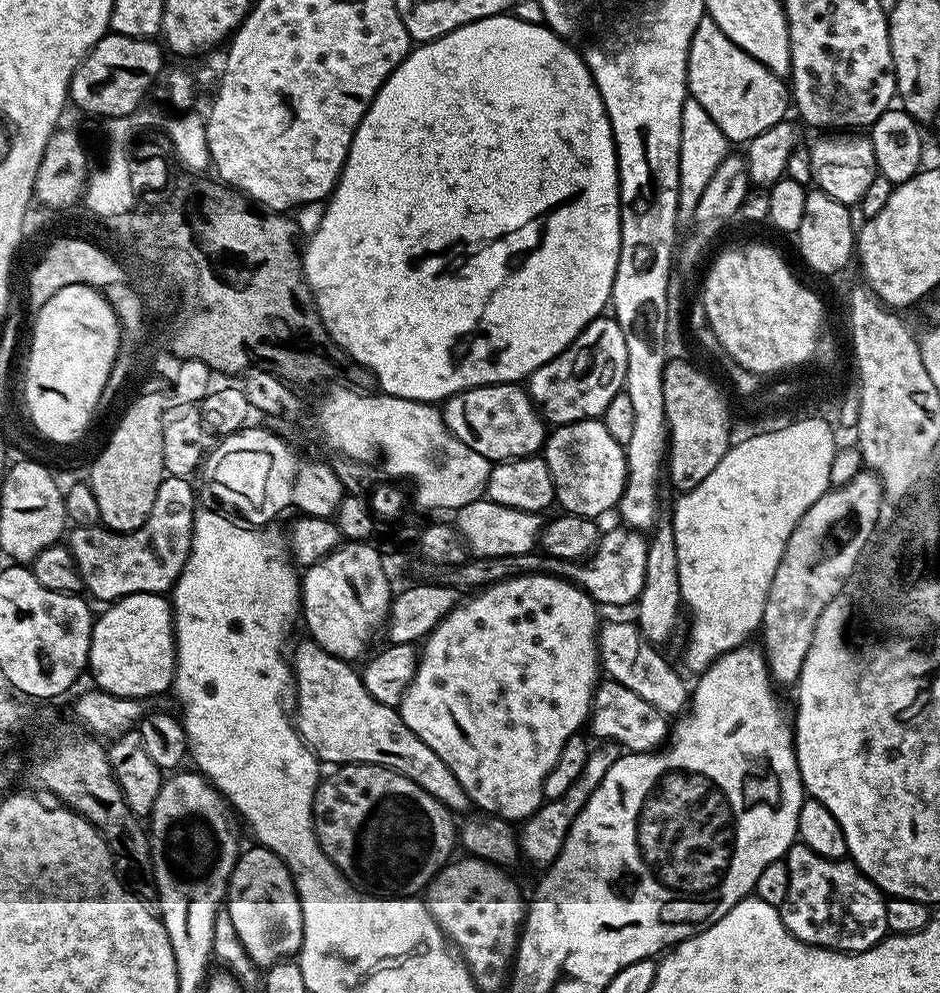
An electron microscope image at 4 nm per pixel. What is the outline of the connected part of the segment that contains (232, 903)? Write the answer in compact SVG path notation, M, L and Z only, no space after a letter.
M252 846L249 852L239 853L236 869L228 879L226 914L253 965L261 964L260 968L267 970L299 953L304 941L304 923L296 881L283 860L268 848Z

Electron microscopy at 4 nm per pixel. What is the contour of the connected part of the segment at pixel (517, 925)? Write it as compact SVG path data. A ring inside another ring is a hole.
M456 858L445 864L428 881L426 885L428 913L436 919L441 932L458 949L469 972L473 974L479 974L479 972L507 973L514 963L516 949L520 943L520 930L526 915L526 900L520 897L515 882L504 873L507 871L503 867L487 860L463 859Z

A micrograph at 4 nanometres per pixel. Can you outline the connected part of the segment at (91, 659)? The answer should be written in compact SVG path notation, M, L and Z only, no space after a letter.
M134 593L129 596L122 597L115 603L109 603L105 607L104 613L95 617L92 626L92 637L90 638L90 648L88 650L88 666L87 671L92 672L92 676L96 679L95 687L102 692L108 692L111 696L121 696L122 698L130 698L131 700L144 700L148 696L156 696L159 692L168 692L172 687L172 678L176 674L176 633L172 630L172 606L169 597L158 593Z

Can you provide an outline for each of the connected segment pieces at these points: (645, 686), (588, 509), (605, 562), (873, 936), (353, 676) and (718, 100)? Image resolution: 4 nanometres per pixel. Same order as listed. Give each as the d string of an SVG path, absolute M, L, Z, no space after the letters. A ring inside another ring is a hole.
M603 621L597 629L597 651L603 673L628 690L633 690L634 694L650 702L664 715L676 716L683 713L690 702L689 687L686 688L681 676L658 654L659 649L643 639L637 625L629 622Z
M600 418L553 427L547 433L542 455L556 487L555 503L561 504L564 507L561 509L570 516L600 518L603 512L611 508L613 511L619 505L628 477L624 450L625 445L610 435Z
M627 526L619 527L610 529L605 536L603 533L597 539L595 548L583 562L545 559L536 550L521 556L481 556L465 559L462 564L451 565L447 569L446 583L457 590L463 590L463 588L479 590L499 580L508 580L511 576L527 576L529 572L545 571L565 578L570 577L572 583L588 593L597 605L609 604L612 608L620 608L623 604L632 606L637 603L646 577L648 540L643 531Z
M796 842L783 857L786 870L790 874L790 886L786 889L786 898L778 909L786 930L803 944L813 944L815 948L828 948L831 952L855 954L870 950L883 940L886 926L886 897L876 883L870 879L851 859L831 860L822 854L814 854L810 846Z
M304 638L304 641L293 650L292 656L290 655L290 667L294 681L294 705L296 704L294 727L299 732L301 740L312 749L317 760L325 765L332 764L331 766L377 764L410 778L410 782L422 786L426 794L430 794L453 814L459 813L459 808L469 807L470 801L466 790L462 782L458 782L450 766L446 766L446 762L442 762L442 758L438 758L438 754L434 754L434 750L430 750L426 742L422 742L408 729L396 708L374 699L366 690L363 675L357 669L355 672L352 669L355 667L349 661L339 660L318 647L311 638Z
M706 14L694 30L688 51L688 94L714 118L729 142L747 142L779 124L790 112L790 88L762 62L742 50Z

